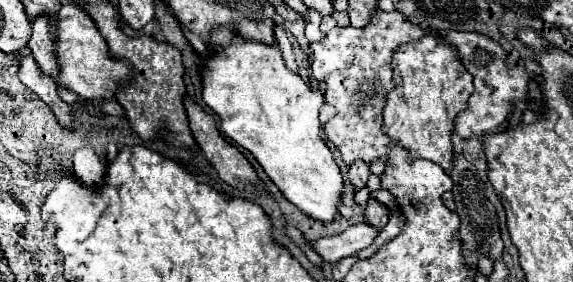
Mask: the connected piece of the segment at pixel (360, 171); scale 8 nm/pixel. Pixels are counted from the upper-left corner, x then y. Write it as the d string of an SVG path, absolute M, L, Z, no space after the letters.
M357 160L351 168L349 168L349 182L351 182L351 186L355 188L355 192L359 192L361 188L365 188L365 184L367 184L367 178L369 178L369 166L365 164L365 162L361 162L361 160Z

